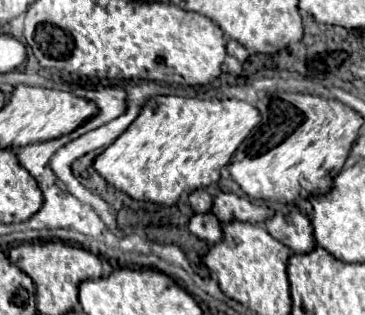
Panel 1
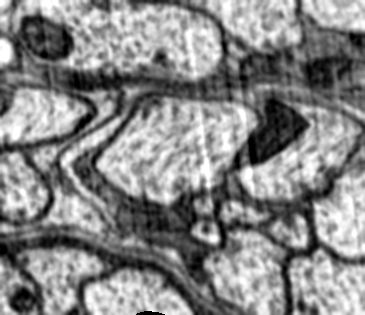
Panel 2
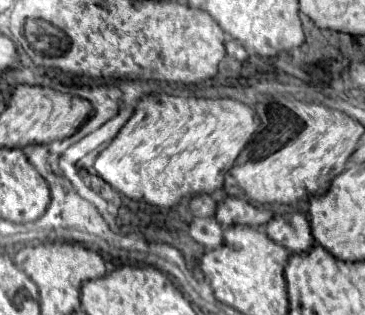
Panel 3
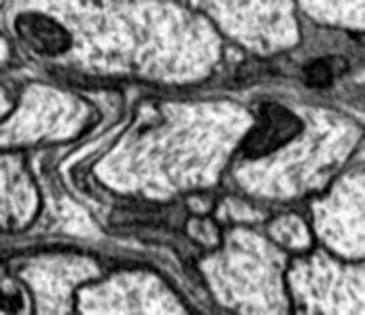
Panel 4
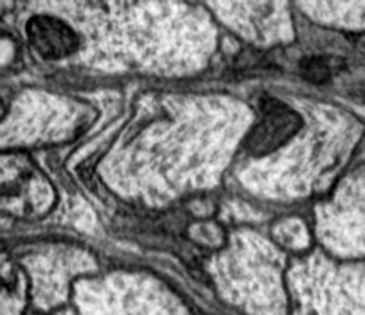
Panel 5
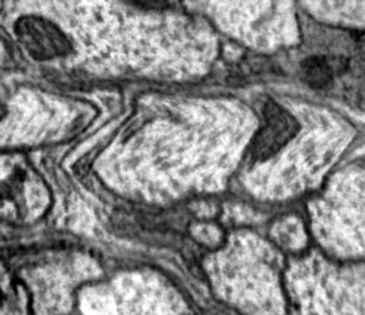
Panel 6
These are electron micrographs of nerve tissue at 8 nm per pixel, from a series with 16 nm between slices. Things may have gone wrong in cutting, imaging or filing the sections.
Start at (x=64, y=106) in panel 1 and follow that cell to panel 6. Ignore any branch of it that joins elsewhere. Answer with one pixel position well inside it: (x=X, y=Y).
(x=33, y=119)

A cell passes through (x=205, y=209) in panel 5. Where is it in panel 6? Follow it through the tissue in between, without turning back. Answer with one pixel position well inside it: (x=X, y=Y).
(x=203, y=209)

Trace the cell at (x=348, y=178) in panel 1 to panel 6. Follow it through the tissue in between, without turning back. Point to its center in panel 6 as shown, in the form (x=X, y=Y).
(x=346, y=221)

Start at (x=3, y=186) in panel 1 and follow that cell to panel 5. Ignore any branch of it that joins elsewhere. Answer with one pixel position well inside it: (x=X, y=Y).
(x=9, y=181)

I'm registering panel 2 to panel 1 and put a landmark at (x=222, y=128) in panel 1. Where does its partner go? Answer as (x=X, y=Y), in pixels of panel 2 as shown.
(x=222, y=130)

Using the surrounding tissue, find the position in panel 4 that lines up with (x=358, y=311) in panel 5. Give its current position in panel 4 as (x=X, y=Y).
(x=364, y=313)

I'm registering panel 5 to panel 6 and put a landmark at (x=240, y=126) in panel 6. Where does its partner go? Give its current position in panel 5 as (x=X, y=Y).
(x=233, y=121)

